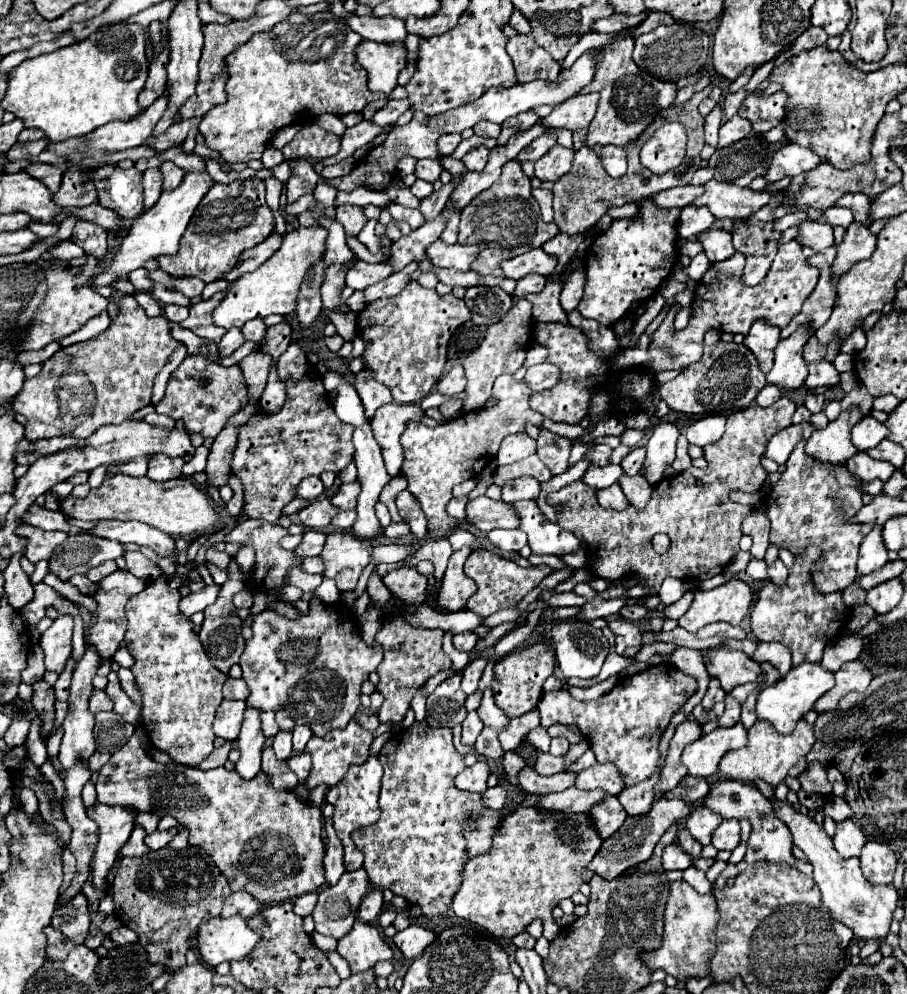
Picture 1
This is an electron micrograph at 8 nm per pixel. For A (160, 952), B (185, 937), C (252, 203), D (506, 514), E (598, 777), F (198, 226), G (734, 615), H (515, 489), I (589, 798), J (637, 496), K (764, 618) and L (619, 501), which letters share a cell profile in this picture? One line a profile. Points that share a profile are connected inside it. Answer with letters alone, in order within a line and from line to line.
A B
C F
D
E
G
H
I
J
K
L

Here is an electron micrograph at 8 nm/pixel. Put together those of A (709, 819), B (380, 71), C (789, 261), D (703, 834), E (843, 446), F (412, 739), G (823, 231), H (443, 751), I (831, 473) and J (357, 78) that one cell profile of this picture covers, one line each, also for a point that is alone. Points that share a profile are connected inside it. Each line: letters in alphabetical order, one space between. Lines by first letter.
A D
B
C
E
F H
G
I
J

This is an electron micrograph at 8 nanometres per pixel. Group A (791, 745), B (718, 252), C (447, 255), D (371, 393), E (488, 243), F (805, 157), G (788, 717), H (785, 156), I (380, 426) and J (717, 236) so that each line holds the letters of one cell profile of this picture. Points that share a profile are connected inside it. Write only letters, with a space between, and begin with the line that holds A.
A
B J
C
D
E
F H
G
I

